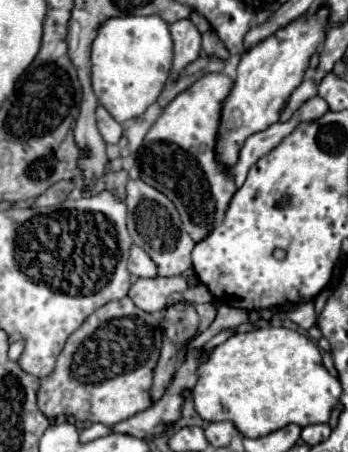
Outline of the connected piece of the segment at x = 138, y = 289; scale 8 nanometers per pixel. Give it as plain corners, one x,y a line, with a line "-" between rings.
169,277
169,279
137,279
131,289
129,297
133,303
149,313
157,313
165,309
173,293
183,293
189,287
189,281
185,277

